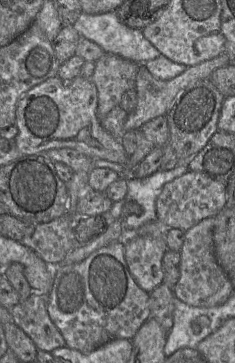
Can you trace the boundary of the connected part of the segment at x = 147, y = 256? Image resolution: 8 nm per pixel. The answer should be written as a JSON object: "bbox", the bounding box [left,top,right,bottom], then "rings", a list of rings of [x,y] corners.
{"bbox":[124,236,167,293],"rings":[[[135,236],[125,244],[124,257],[138,286],[151,293],[163,283],[162,259],[167,251],[164,237]]]}

